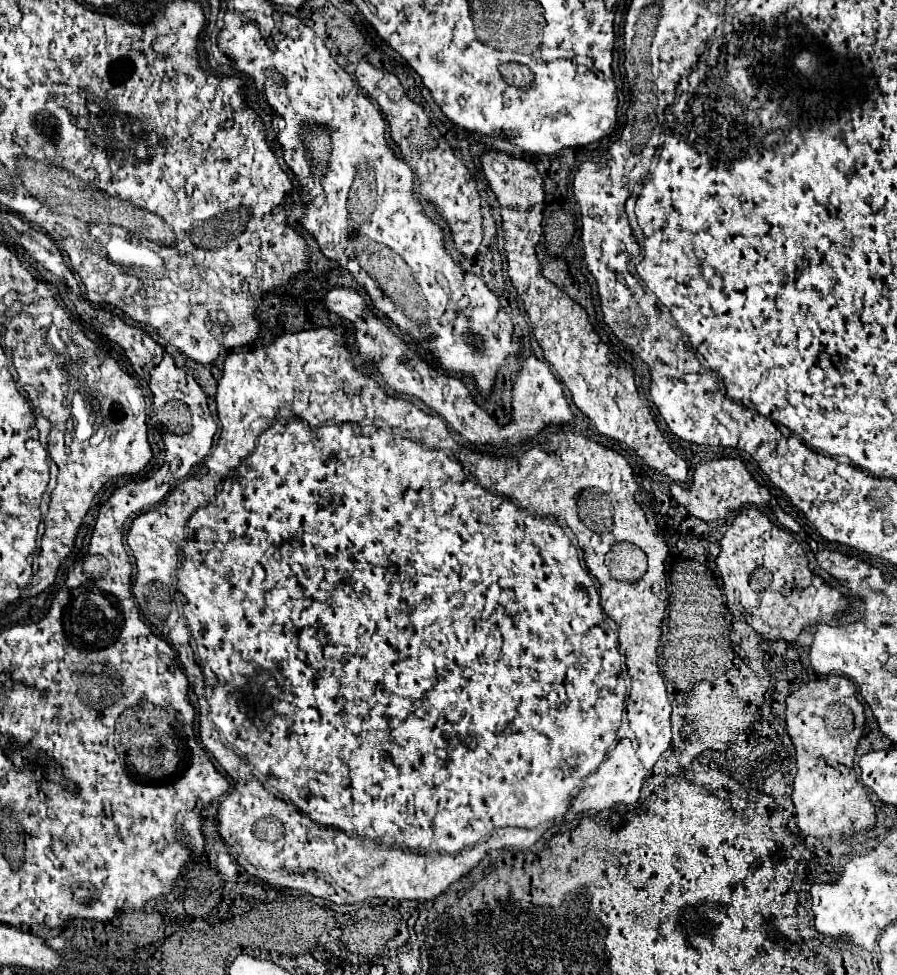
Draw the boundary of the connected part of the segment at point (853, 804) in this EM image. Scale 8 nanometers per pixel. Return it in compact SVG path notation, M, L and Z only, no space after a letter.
M828 676L806 682L786 698L786 730L796 750L798 770L792 800L796 824L804 836L826 838L874 826L876 810L852 768L862 728L864 706L856 698L854 682L846 676Z

